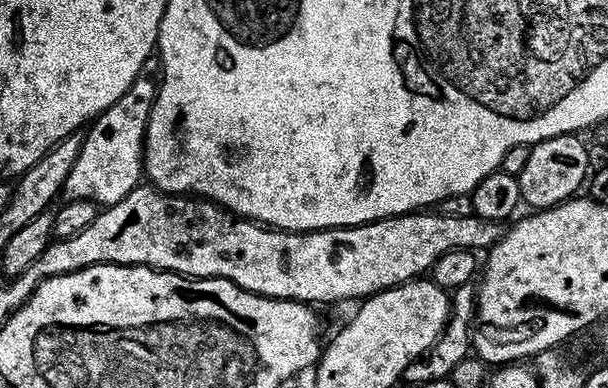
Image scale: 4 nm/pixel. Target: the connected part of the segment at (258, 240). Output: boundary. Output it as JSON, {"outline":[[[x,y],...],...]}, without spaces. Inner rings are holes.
{"outline":[[[138,187],[121,202],[98,212],[97,218],[79,235],[66,241],[50,244],[49,250],[27,270],[19,274],[21,297],[32,297],[44,281],[78,273],[81,269],[109,267],[105,265],[171,265],[194,257],[201,261],[206,274],[217,279],[234,281],[240,289],[260,293],[265,297],[287,297],[291,301],[345,301],[348,297],[368,299],[377,293],[406,285],[408,281],[424,278],[439,258],[458,251],[488,250],[489,233],[485,233],[485,220],[476,215],[456,217],[441,211],[404,213],[401,217],[388,217],[372,221],[369,225],[353,225],[349,229],[318,229],[315,233],[290,233],[278,231],[256,223],[232,212],[224,213],[209,201],[192,201],[189,197],[172,197],[160,193],[157,187]]]}

